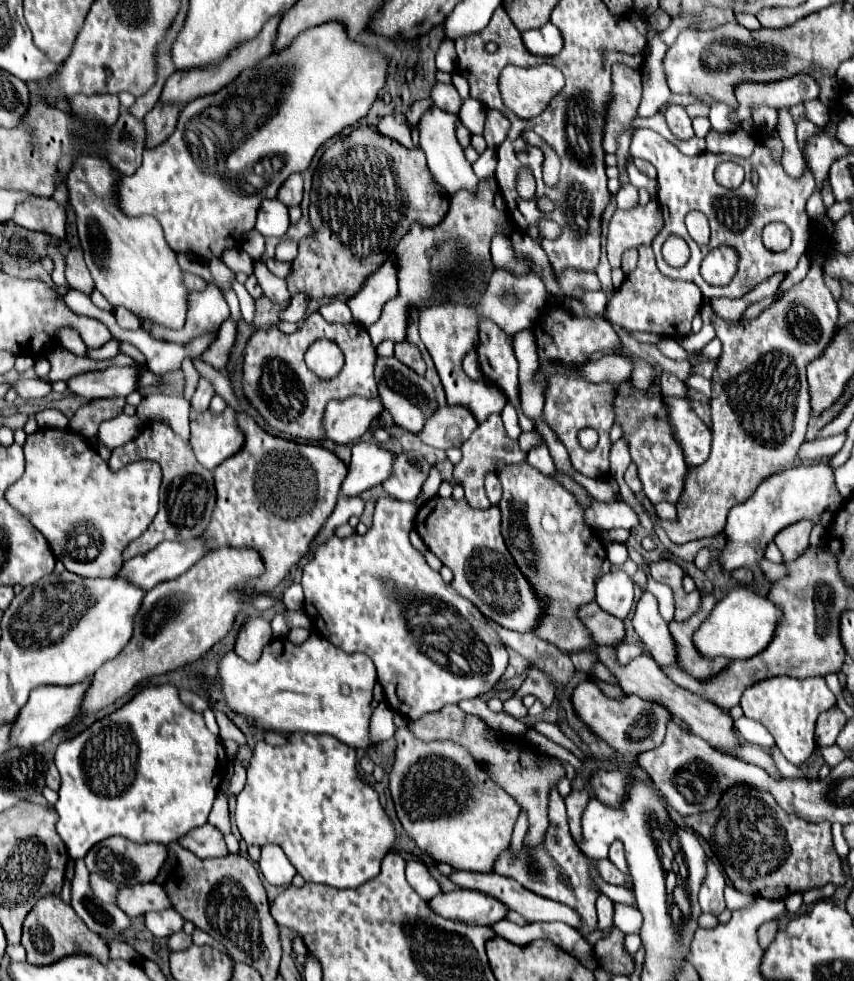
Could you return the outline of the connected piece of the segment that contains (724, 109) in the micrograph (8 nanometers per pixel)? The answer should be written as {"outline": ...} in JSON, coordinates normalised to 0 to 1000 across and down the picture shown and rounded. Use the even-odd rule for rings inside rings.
{"outline":[[[835,105],[833,107],[833,115],[828,119],[830,125],[833,125],[833,131],[837,131],[837,134],[851,134],[851,131],[861,129],[863,125],[854,123],[854,113],[858,113],[858,111],[854,111],[849,105]]]}

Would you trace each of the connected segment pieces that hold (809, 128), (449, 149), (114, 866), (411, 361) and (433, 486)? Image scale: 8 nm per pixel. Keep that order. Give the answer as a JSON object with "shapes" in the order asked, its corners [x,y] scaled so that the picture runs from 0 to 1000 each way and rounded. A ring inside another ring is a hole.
{"shapes":[[[[938,121],[936,125],[933,125],[933,142],[936,142],[936,148],[940,150],[940,146],[950,140],[950,138],[954,138],[957,136],[957,129],[950,125],[950,123],[945,123],[945,121]]],[[[505,107],[495,115],[495,119],[491,121],[491,150],[500,158],[500,168],[502,168],[502,174],[507,176],[509,185],[514,185],[514,189],[519,189],[519,193],[523,197],[533,197],[537,193],[556,195],[559,180],[556,180],[552,168],[547,166],[547,162],[542,158],[542,152],[540,152],[540,148],[533,140],[533,123],[535,123],[533,117]]],[[[130,853],[130,855],[123,855],[121,859],[114,859],[100,872],[102,886],[130,898],[135,904],[156,904],[163,900],[177,900],[184,894],[193,876],[196,876],[196,865],[189,859],[160,861],[160,859],[153,859],[151,855],[139,855],[139,853]]],[[[477,348],[463,350],[463,364],[465,364],[472,372],[481,374],[486,380],[498,382],[498,368],[493,366],[493,360],[491,360],[491,356],[488,356],[486,352],[481,352],[481,350],[477,350]]],[[[505,478],[502,486],[498,488],[498,492],[495,492],[495,496],[493,496],[493,503],[491,503],[491,507],[486,509],[486,515],[491,517],[491,515],[495,515],[500,509],[509,507],[509,505],[512,505],[512,498],[514,498],[514,494],[516,494],[516,484],[514,484],[514,480],[512,480],[512,478]]]]}

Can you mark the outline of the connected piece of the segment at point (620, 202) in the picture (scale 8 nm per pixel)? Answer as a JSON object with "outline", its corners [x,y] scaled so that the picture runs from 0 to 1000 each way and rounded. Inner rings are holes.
{"outline":[[[728,190],[726,194],[721,197],[722,211],[730,214],[737,214],[742,212],[748,205],[747,194],[738,190]]]}

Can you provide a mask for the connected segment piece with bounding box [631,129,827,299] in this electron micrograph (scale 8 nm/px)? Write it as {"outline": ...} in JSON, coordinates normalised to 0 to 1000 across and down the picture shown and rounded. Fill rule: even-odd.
{"outline":[[[744,131],[741,134],[741,144],[739,144],[739,158],[741,160],[751,160],[755,164],[762,164],[769,172],[769,187],[772,187],[772,209],[776,215],[776,223],[779,229],[774,233],[774,238],[767,242],[765,248],[765,256],[767,256],[767,264],[769,264],[769,272],[776,280],[786,282],[786,284],[800,284],[800,286],[809,286],[814,288],[821,297],[823,303],[828,305],[837,305],[837,303],[851,303],[851,305],[863,305],[870,303],[875,297],[879,297],[884,291],[893,288],[896,284],[900,284],[907,278],[924,278],[933,272],[936,264],[943,258],[952,258],[959,256],[959,252],[968,250],[954,231],[950,231],[950,223],[943,217],[943,207],[950,201],[950,195],[954,193],[954,185],[950,174],[945,174],[938,182],[926,182],[919,178],[917,170],[905,166],[900,152],[893,146],[886,146],[882,158],[877,162],[870,160],[861,160],[861,158],[837,158],[837,156],[828,156],[828,158],[816,158],[816,160],[804,160],[800,158],[795,152],[790,152],[788,146],[783,146],[781,142],[776,142],[772,136],[762,134],[762,131]],[[847,164],[858,164],[865,166],[872,172],[872,185],[868,187],[865,193],[851,193],[844,191],[842,187],[837,187],[837,170]],[[879,174],[886,174],[889,178],[889,187],[886,191],[882,191],[879,187]],[[804,215],[821,215],[826,217],[826,221],[830,221],[830,229],[833,229],[833,248],[828,252],[819,252],[802,233],[802,219]],[[900,225],[915,225],[919,227],[926,238],[929,238],[929,248],[919,258],[905,258],[898,256],[893,252],[891,246],[891,235]],[[783,240],[793,240],[800,242],[809,254],[809,264],[802,272],[797,274],[776,274],[776,264],[774,264],[774,252],[779,248],[779,244]],[[837,252],[858,252],[868,266],[863,268],[863,278],[856,284],[854,291],[849,293],[835,293],[828,291],[823,286],[823,282],[819,280],[819,270],[821,264],[828,260],[828,256],[837,254]]]}

